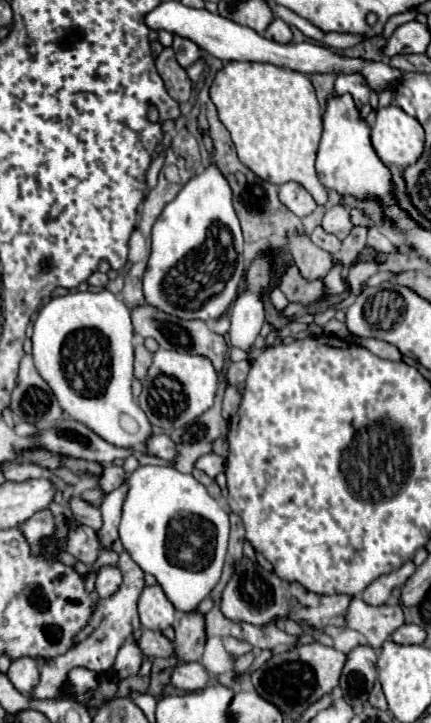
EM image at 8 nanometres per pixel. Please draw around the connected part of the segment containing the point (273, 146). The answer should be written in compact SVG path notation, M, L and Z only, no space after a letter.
M226 62L214 76L210 98L244 166L274 184L284 184L288 180L302 184L316 204L328 200L326 188L320 184L314 170L322 136L322 110L314 86L304 74L260 62Z

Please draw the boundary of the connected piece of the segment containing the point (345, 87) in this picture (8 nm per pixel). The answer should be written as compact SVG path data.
M340 74L336 78L336 84L334 84L334 92L338 96L342 94L350 94L354 98L354 104L360 108L364 104L368 104L368 98L370 98L370 90L364 86L362 78L358 74Z

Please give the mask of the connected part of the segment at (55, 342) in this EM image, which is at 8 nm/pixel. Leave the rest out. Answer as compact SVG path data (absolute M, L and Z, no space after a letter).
M108 290L102 292L72 292L60 298L52 298L38 314L34 322L34 366L50 384L60 408L74 420L86 424L100 438L116 444L118 448L128 448L134 454L148 454L146 440L152 436L152 424L146 412L132 398L132 362L134 362L134 346L132 346L132 320L128 306L118 300Z

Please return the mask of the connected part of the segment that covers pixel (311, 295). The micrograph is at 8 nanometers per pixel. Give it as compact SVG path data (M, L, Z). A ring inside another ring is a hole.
M290 266L282 280L280 280L280 290L286 294L286 298L290 302L302 302L302 304L310 304L314 300L318 300L318 296L322 294L324 286L322 286L322 280L314 280L314 282L308 282L300 276L298 268L296 266Z

